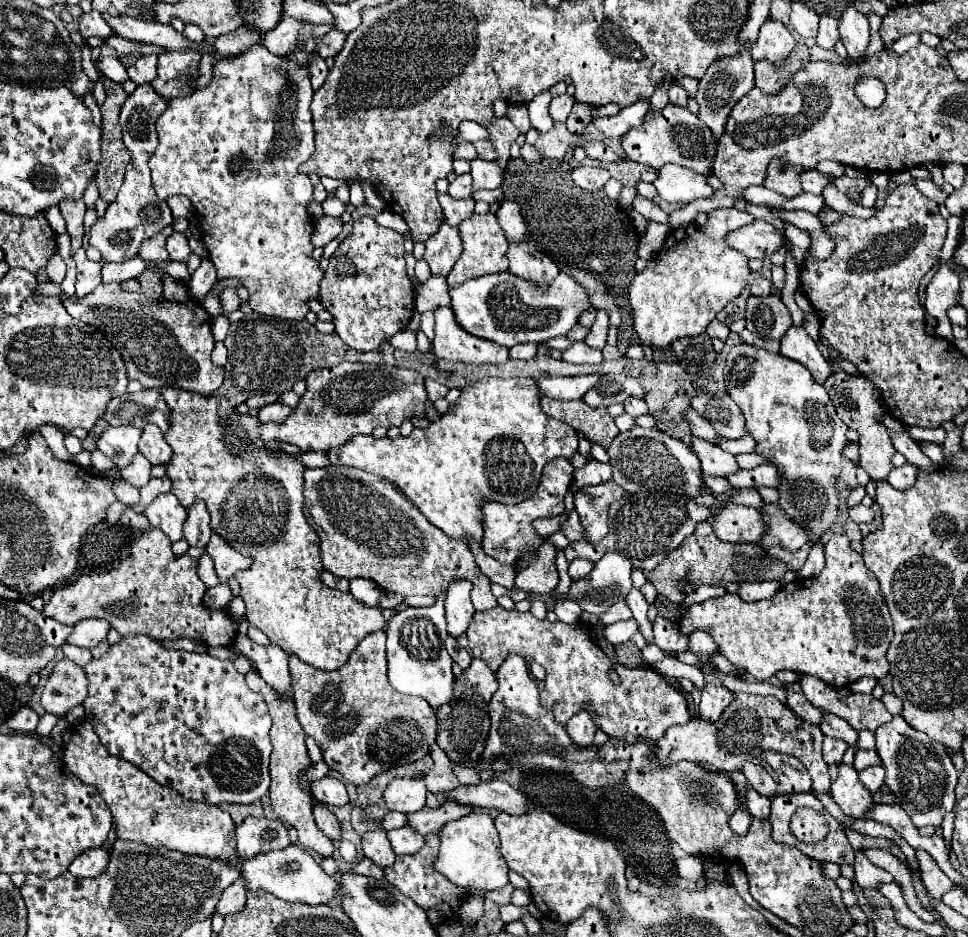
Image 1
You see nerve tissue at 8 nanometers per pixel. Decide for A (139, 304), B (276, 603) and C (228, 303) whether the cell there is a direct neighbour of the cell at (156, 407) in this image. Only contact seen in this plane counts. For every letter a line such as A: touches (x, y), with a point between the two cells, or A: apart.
A: touches (151, 388)
B: touches (169, 408)
C: apart

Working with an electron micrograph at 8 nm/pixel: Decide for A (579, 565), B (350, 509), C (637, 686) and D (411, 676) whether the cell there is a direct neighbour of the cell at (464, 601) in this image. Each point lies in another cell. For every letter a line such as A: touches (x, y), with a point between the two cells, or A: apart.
A: apart
B: touches (470, 592)
C: touches (469, 622)
D: touches (445, 618)

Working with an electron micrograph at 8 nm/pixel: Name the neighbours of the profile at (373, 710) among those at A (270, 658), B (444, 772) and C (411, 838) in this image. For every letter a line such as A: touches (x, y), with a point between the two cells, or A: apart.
A: touches (290, 675)
B: touches (429, 747)
C: apart

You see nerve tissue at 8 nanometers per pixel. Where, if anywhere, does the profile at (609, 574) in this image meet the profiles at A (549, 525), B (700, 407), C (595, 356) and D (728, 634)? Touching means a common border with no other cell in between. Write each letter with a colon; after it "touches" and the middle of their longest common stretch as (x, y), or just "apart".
A: apart
B: apart
C: apart
D: apart

